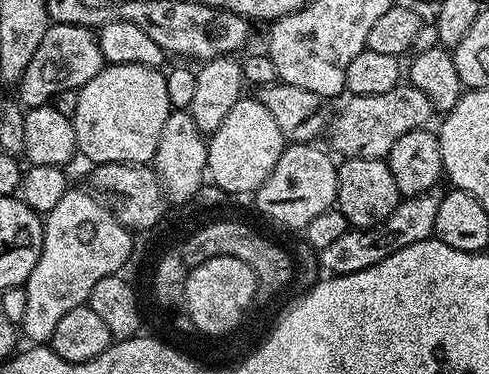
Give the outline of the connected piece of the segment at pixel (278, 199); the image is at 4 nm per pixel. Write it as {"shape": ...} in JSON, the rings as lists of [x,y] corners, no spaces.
{"shape":[[[291,143],[284,148],[281,159],[277,159],[277,167],[269,171],[269,179],[265,179],[265,183],[261,183],[261,187],[253,194],[253,200],[261,216],[268,217],[269,220],[276,221],[287,229],[301,231],[309,223],[309,219],[314,219],[316,215],[321,215],[321,211],[335,205],[337,175],[339,174],[337,161],[326,148],[325,150],[318,149],[317,146],[318,144],[315,143]]]}

